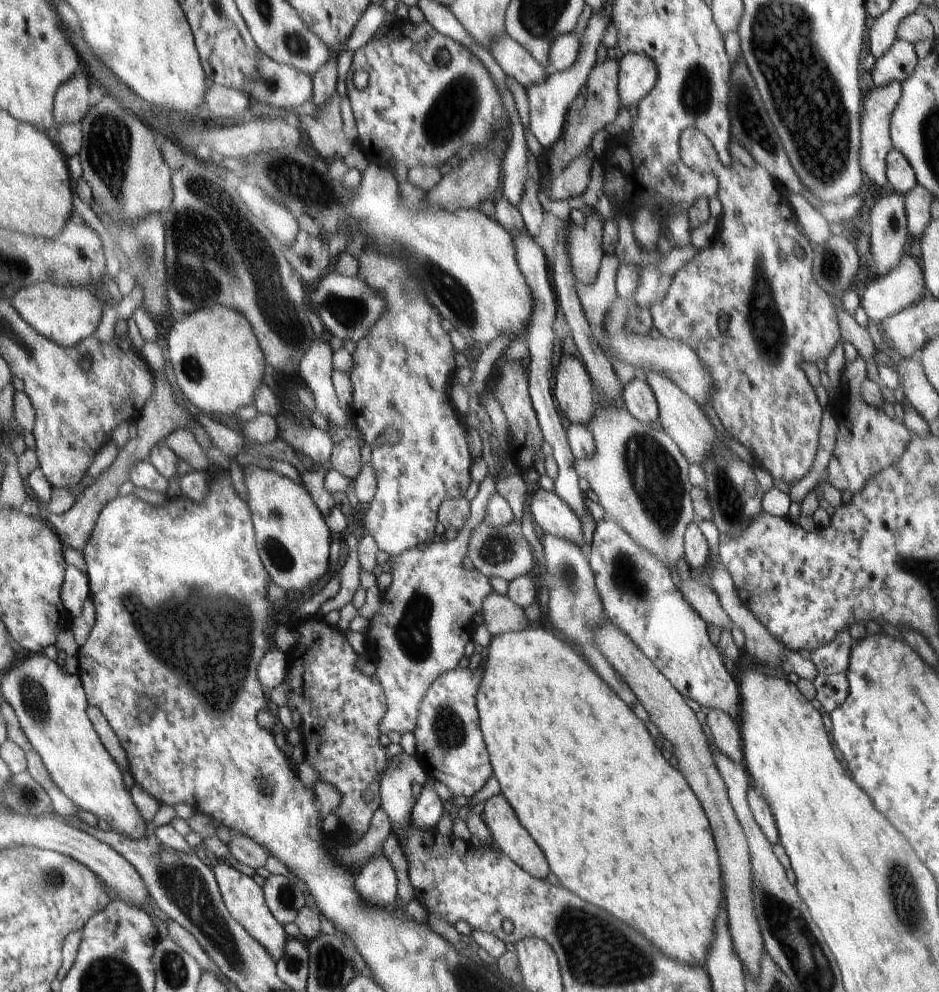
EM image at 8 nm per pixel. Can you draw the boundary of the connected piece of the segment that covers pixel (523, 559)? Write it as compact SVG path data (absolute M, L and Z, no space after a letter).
M484 520L470 532L468 549L466 554L472 561L475 569L482 572L488 578L502 578L505 582L511 582L520 576L533 573L535 554L526 538L522 534L522 522L512 520L510 526L494 528L488 526Z

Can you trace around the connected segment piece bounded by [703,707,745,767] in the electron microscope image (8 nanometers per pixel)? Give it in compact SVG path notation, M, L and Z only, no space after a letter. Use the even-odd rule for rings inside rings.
M706 707L703 709L708 716L708 726L714 738L714 743L722 754L728 754L730 760L736 760L745 767L742 756L742 742L740 742L740 729L736 720L732 720L728 714L724 714L718 708Z

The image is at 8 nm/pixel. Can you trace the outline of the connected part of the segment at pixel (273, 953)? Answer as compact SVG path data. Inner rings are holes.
M223 860L214 866L212 872L218 884L221 898L232 918L234 918L252 938L258 940L258 942L268 950L268 954L270 954L270 958L272 958L274 962L278 962L278 960L284 956L286 942L288 942L290 937L286 933L285 926L280 924L266 907L262 887L258 886L252 878L228 866Z

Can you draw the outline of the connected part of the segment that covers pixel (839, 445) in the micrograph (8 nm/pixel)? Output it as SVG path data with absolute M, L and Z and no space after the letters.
M860 356L846 362L840 374L843 402L830 409L839 431L836 434L836 448L830 458L828 474L825 476L828 482L842 493L849 490L854 495L866 486L866 482L874 477L874 474L900 459L912 436L904 424L889 418L881 408L864 402L860 390L867 376L866 364Z

